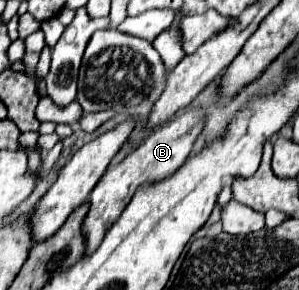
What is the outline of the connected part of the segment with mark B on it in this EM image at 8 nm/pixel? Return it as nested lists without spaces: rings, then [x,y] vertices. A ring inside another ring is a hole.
[[[199,110],[183,112],[181,116],[169,120],[167,124],[163,124],[161,128],[151,132],[137,150],[133,150],[127,158],[123,158],[117,166],[109,168],[101,176],[101,180],[97,182],[97,186],[93,188],[93,192],[89,196],[89,212],[83,218],[83,240],[85,240],[87,256],[91,252],[95,252],[95,248],[99,248],[103,236],[113,226],[113,222],[121,216],[121,212],[125,210],[125,206],[129,204],[129,200],[133,198],[133,194],[139,186],[151,184],[151,182],[153,184],[161,182],[163,178],[169,178],[183,166],[183,162],[189,158],[189,154],[193,150],[193,142],[197,140],[197,136],[203,128],[201,120],[203,120],[203,116]]]

